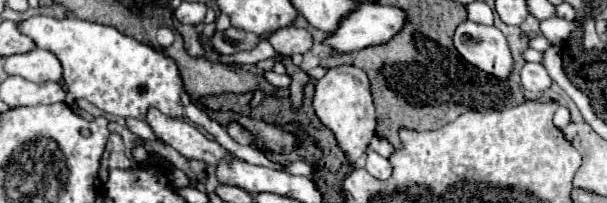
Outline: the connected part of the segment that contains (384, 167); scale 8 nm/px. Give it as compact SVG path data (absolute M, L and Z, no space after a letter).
M368 152L368 162L366 162L366 170L372 174L372 176L376 176L378 180L388 180L390 176L392 176L392 164L386 160L386 158L382 158L382 156L378 156L376 152Z

